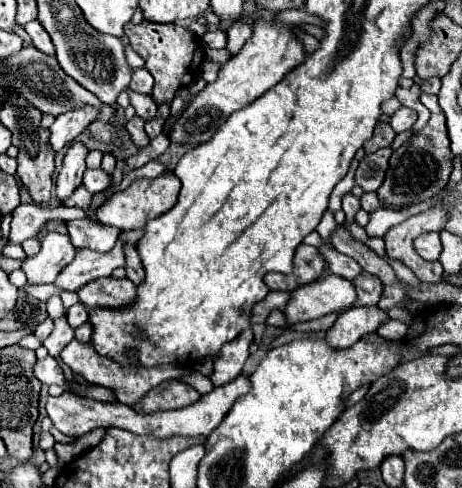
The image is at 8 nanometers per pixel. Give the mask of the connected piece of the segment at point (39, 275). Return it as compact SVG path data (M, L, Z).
M50 232L44 238L44 246L32 258L26 258L20 270L26 274L30 286L34 284L52 284L56 276L64 270L68 262L72 262L76 248L72 246L66 234Z

